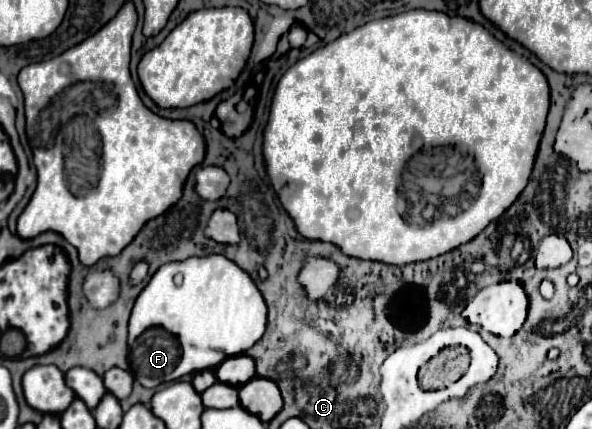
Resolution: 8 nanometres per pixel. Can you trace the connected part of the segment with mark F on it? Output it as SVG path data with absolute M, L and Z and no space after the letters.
M223 254L169 262L151 276L135 300L129 318L131 370L147 386L173 382L185 374L215 368L225 358L247 352L263 336L265 328L267 304L251 276L235 262Z

